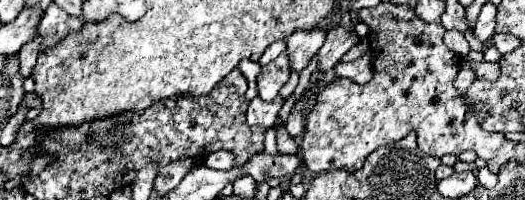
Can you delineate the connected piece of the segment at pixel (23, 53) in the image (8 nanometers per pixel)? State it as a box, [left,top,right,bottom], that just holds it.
[17,37,39,77]

